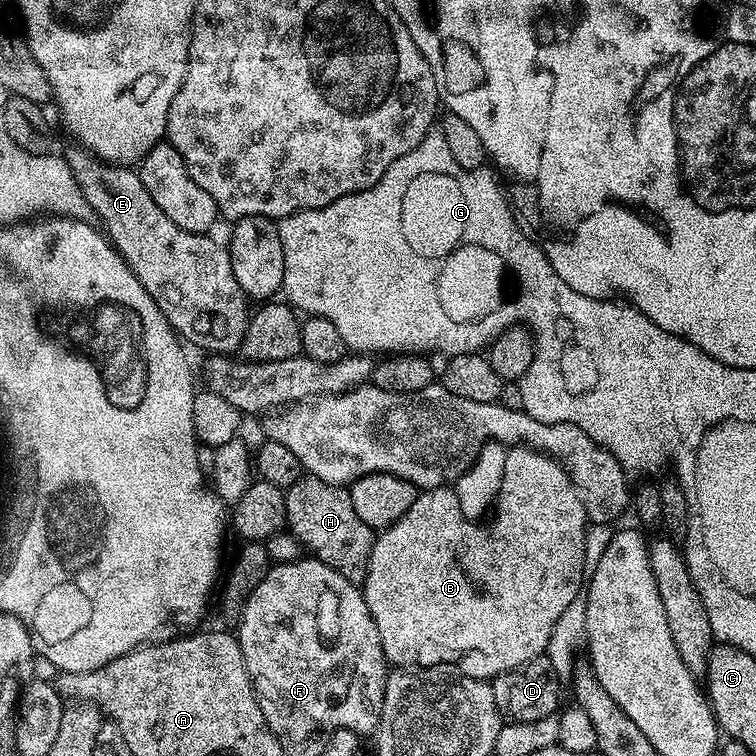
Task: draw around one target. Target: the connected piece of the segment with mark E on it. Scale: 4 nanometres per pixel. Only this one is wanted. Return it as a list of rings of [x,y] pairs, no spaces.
[[[83,146],[75,147],[63,149],[62,152],[65,162],[70,166],[70,174],[74,174],[74,182],[78,182],[86,202],[92,208],[92,216],[100,219],[99,227],[128,264],[134,278],[142,282],[146,294],[154,298],[158,310],[162,310],[162,314],[168,319],[168,325],[176,331],[181,341],[189,345],[192,343],[196,348],[216,352],[212,354],[235,353],[243,342],[243,335],[246,334],[250,304],[238,286],[238,278],[234,278],[232,257],[228,255],[227,247],[223,243],[211,240],[211,235],[174,226],[174,222],[170,222],[170,218],[166,218],[166,214],[162,214],[162,210],[154,206],[154,198],[150,198],[146,186],[142,186],[139,171],[101,160]]]

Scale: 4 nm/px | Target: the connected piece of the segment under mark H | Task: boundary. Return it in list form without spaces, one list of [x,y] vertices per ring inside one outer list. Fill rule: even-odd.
[[[301,475],[294,486],[284,494],[286,502],[286,528],[296,536],[305,549],[308,548],[315,559],[326,566],[336,568],[342,578],[351,584],[363,585],[368,569],[368,559],[372,553],[374,530],[358,518],[354,502],[350,502],[348,488],[339,484],[322,482],[322,478]]]

